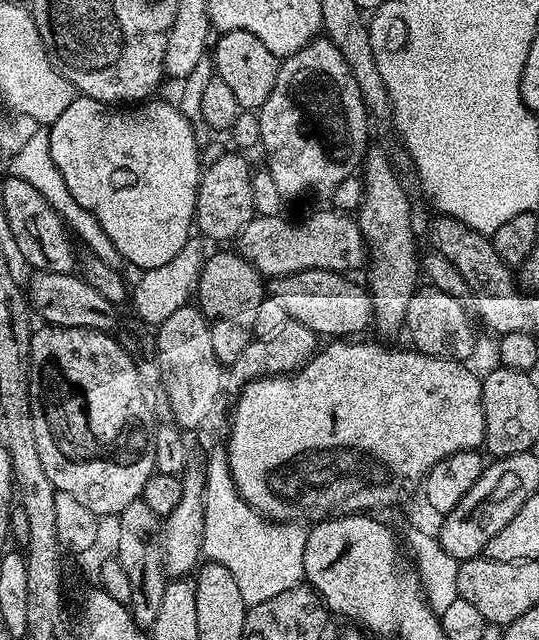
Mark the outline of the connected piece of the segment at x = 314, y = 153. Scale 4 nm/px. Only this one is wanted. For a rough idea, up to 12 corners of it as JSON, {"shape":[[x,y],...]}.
{"shape":[[313,39],[257,113],[284,198],[359,171],[372,117],[344,54]]}

